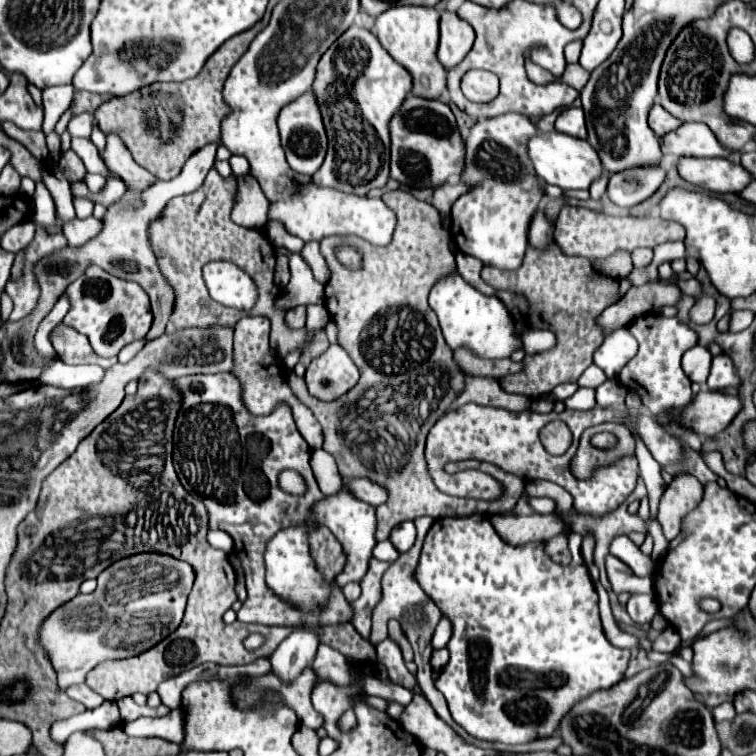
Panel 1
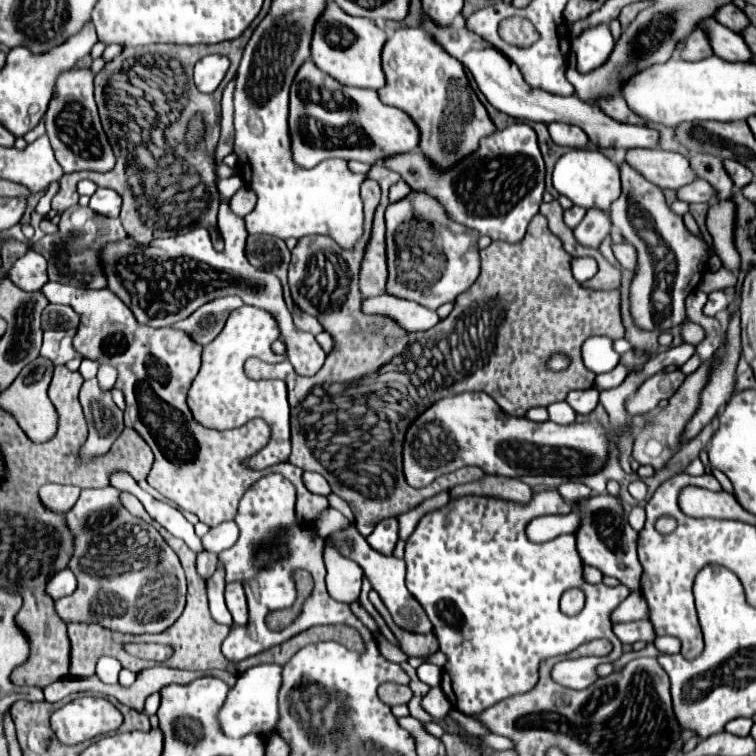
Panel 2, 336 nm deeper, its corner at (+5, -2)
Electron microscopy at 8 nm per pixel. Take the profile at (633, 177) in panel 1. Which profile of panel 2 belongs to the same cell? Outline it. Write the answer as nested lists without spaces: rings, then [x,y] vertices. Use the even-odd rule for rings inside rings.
[[[590,208],[584,216],[584,220],[574,228],[574,236],[580,244],[584,246],[592,246],[598,248],[600,242],[608,236],[610,232],[610,214],[608,210],[600,210],[600,208]]]

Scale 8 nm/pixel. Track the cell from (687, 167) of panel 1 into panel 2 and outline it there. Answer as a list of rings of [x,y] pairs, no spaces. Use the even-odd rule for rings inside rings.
[[[662,148],[630,150],[626,154],[626,162],[660,188],[678,190],[698,178],[686,156],[666,152]]]

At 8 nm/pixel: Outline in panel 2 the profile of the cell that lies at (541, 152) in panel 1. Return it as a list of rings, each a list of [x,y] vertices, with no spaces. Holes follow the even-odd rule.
[[[570,148],[562,154],[554,166],[552,182],[554,188],[568,196],[576,206],[584,208],[602,208],[608,210],[610,204],[620,196],[620,172],[616,170],[616,162],[604,156],[600,150],[586,150],[586,148]]]

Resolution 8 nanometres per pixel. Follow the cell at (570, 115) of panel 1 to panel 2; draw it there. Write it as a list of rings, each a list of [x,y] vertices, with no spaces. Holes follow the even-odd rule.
[[[552,122],[552,124],[548,124],[548,132],[558,146],[584,148],[588,144],[588,136],[578,126],[570,126],[564,122]]]

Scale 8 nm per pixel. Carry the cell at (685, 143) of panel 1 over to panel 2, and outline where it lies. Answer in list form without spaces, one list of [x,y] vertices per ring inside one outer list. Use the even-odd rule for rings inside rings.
[[[424,16],[424,24],[422,24],[432,36],[436,36],[436,40],[444,46],[444,50],[448,50],[448,54],[452,54],[456,60],[460,60],[474,76],[480,92],[486,96],[486,100],[500,112],[514,116],[514,118],[522,118],[522,120],[532,120],[532,122],[564,122],[564,124],[572,124],[572,126],[580,126],[586,136],[590,138],[590,142],[598,148],[616,148],[616,150],[632,150],[632,148],[658,148],[660,144],[660,132],[648,126],[632,126],[632,124],[620,124],[612,118],[608,118],[598,106],[588,106],[586,102],[580,102],[580,98],[576,96],[556,96],[556,94],[548,94],[544,90],[536,90],[530,88],[518,66],[508,62],[504,58],[504,54],[500,54],[494,46],[490,46],[488,42],[484,42],[480,36],[470,34],[470,30],[464,30],[464,26],[456,28],[456,26],[434,26],[426,16]]]

